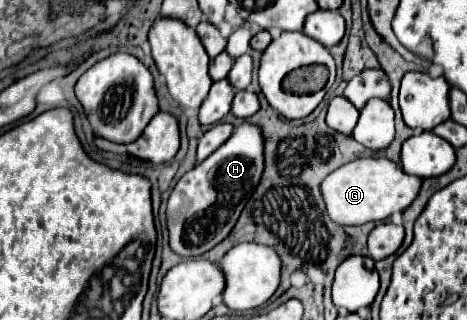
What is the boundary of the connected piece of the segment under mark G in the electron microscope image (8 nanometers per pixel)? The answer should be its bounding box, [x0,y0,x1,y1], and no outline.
[322,158,422,226]

